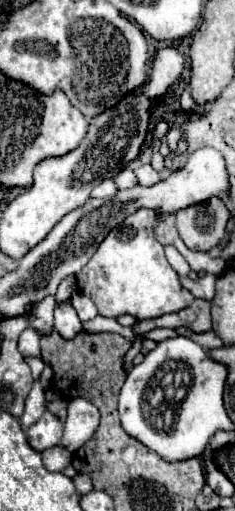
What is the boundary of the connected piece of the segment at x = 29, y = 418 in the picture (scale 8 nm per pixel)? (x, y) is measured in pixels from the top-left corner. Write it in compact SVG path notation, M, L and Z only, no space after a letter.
M50 366L44 368L40 380L32 386L28 398L26 398L26 410L24 410L24 416L20 418L20 424L26 428L30 424L34 424L46 410L46 398L44 398L44 390L50 386L50 380L52 380L52 370Z

